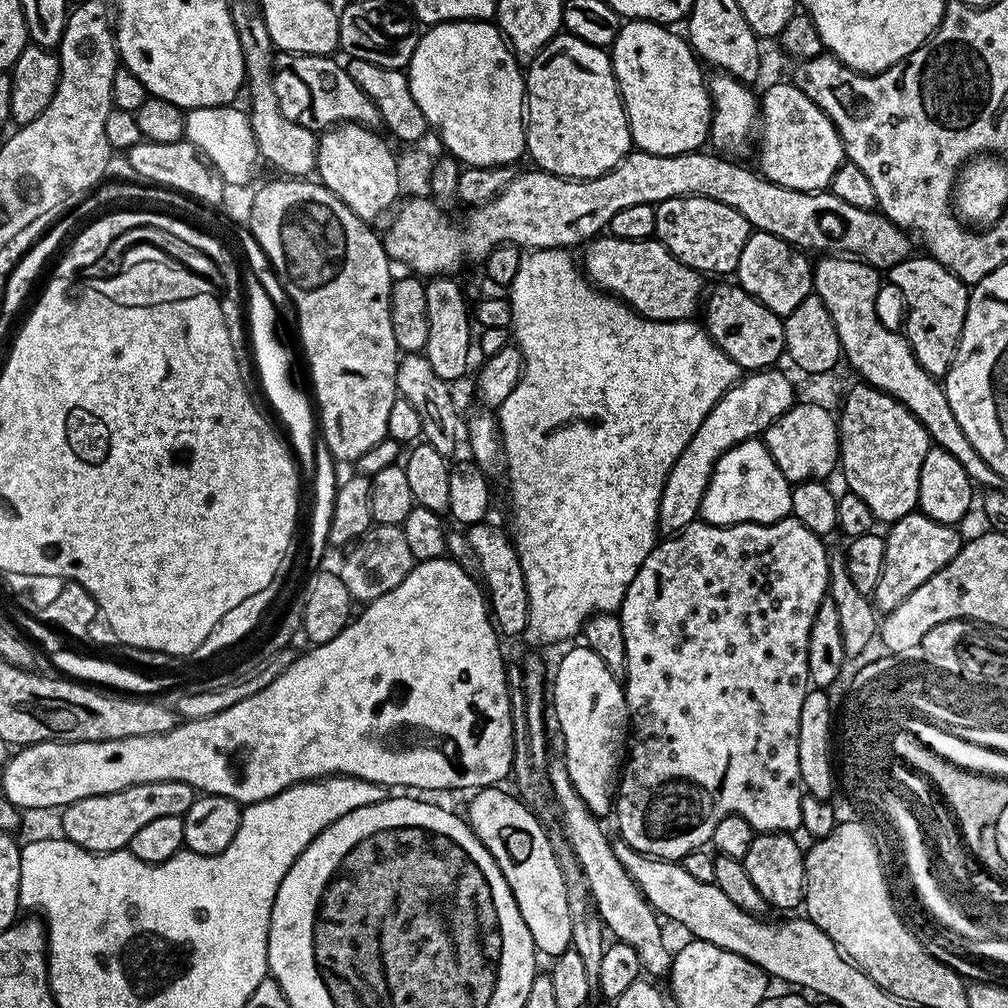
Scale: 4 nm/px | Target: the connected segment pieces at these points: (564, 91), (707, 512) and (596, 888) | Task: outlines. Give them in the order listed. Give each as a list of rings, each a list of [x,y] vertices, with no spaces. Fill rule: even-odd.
[[[557,34],[541,52],[527,65],[526,68],[526,152],[537,169],[545,172],[553,172],[556,176],[566,176],[574,180],[589,180],[598,178],[618,166],[622,158],[633,151],[632,135],[624,109],[624,99],[620,97],[620,87],[616,85],[616,76],[612,73],[612,58],[605,49],[598,46],[590,46],[590,42],[582,42],[582,38]]]
[[[763,439],[744,440],[718,458],[710,482],[706,486],[706,494],[702,498],[700,516],[709,524],[773,524],[791,513],[792,490],[793,485],[789,484],[782,470],[778,470],[774,458],[770,458]]]
[[[549,759],[546,771],[548,771],[548,782],[552,786],[552,792],[556,795],[556,802],[560,806],[560,812],[564,815],[562,828],[573,846],[578,865],[585,872],[591,902],[595,905],[597,914],[600,915],[603,927],[611,935],[613,932],[616,935],[613,937],[619,943],[634,946],[634,954],[638,954],[641,969],[649,977],[667,977],[668,971],[672,969],[674,952],[671,947],[668,949],[668,944],[664,941],[664,932],[660,929],[661,917],[641,894],[639,886],[632,881],[622,862],[618,862],[618,854],[614,854],[610,836],[604,833],[604,828],[600,825],[603,823],[582,802],[578,790],[574,790],[574,782],[570,782],[568,767],[565,766],[563,759]]]

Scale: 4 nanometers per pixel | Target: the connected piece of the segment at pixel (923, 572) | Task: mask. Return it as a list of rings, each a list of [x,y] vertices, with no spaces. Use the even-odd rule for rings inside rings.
[[[917,510],[904,516],[900,520],[891,521],[889,532],[884,536],[884,565],[882,574],[878,578],[878,586],[874,593],[874,603],[881,613],[892,612],[922,582],[934,578],[942,566],[946,566],[958,554],[962,537],[956,533],[957,529],[951,524],[940,524],[932,520],[923,512]]]

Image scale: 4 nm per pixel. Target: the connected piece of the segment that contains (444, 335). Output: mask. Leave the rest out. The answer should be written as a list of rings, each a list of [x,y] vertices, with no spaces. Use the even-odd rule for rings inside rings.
[[[451,275],[429,279],[424,285],[426,290],[426,318],[430,322],[430,331],[426,333],[426,346],[422,355],[430,362],[434,374],[449,382],[457,382],[468,372],[468,347],[473,347],[474,320],[470,315],[470,300],[455,284]]]

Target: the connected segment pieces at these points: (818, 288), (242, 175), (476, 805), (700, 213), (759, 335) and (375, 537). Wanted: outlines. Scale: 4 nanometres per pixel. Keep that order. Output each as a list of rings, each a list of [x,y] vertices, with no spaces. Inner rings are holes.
[[[844,254],[835,255],[828,256],[825,260],[815,261],[814,292],[815,295],[822,298],[826,310],[830,310],[830,314],[834,318],[834,326],[838,330],[843,359],[852,363],[853,370],[860,375],[857,377],[863,383],[872,385],[879,392],[892,396],[899,404],[904,404],[909,408],[923,422],[924,428],[928,432],[929,441],[935,447],[945,448],[950,454],[954,454],[954,458],[958,458],[958,462],[962,462],[968,477],[977,485],[986,484],[984,486],[987,489],[999,489],[1002,484],[1000,475],[980,457],[978,450],[974,450],[970,438],[966,438],[962,426],[958,426],[958,418],[954,418],[954,410],[950,410],[950,402],[946,398],[941,381],[937,377],[930,375],[920,365],[918,358],[912,353],[912,347],[908,344],[907,336],[901,334],[897,329],[896,333],[894,329],[887,328],[880,321],[880,316],[876,313],[876,303],[880,300],[881,273],[863,259],[849,258]]]
[[[237,105],[191,108],[185,113],[184,137],[203,153],[205,159],[219,170],[225,185],[244,186],[252,178],[258,165],[259,152],[252,124],[247,113]]]
[[[499,787],[479,789],[476,796],[468,804],[466,819],[472,828],[472,833],[478,837],[490,850],[490,854],[496,860],[498,870],[502,870],[502,878],[510,886],[514,894],[514,902],[522,914],[522,922],[526,922],[526,930],[530,930],[530,938],[534,942],[537,953],[555,958],[564,951],[572,948],[571,938],[571,916],[566,898],[566,882],[563,881],[563,872],[555,860],[554,850],[548,841],[548,833],[545,826],[540,825],[540,820],[535,811],[525,804],[522,799],[517,798],[511,792],[499,792]]]
[[[675,196],[655,205],[655,210],[655,239],[666,245],[670,254],[701,274],[735,273],[742,246],[746,246],[750,235],[750,226],[738,210],[705,196]]]
[[[731,282],[732,284],[720,284],[717,286],[716,289],[712,292],[712,297],[707,297],[706,303],[703,305],[702,308],[702,316],[704,312],[704,320],[702,319],[703,327],[706,329],[709,336],[711,336],[712,341],[720,347],[720,349],[723,350],[730,358],[734,358],[734,362],[736,365],[740,367],[741,370],[768,370],[773,367],[772,364],[775,362],[776,359],[779,358],[779,356],[783,357],[785,355],[784,350],[784,322],[781,317],[775,316],[773,312],[767,308],[765,304],[762,302],[758,302],[756,299],[753,298],[752,295],[750,295],[746,289],[741,288],[739,283]]]
[[[376,524],[347,552],[348,557],[338,567],[338,574],[352,598],[367,602],[382,598],[382,594],[394,590],[394,586],[398,586],[414,566],[410,545],[406,543],[406,534],[399,524]]]

